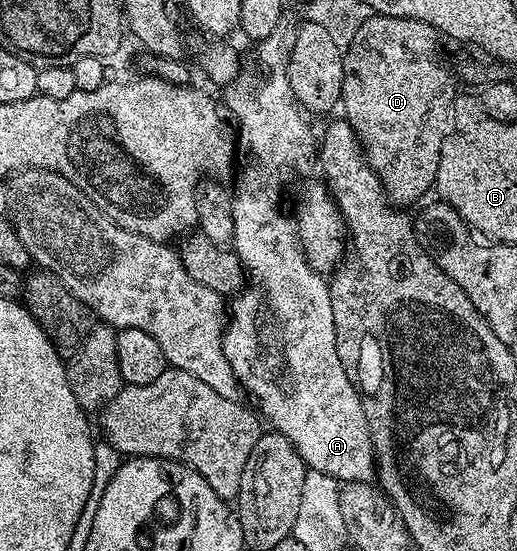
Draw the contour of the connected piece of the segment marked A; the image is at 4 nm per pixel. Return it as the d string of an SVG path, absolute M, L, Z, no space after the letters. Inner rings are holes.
M280 25L276 29L272 29L272 33L268 33L268 37L264 37L257 44L258 47L258 63L267 71L267 75L259 81L255 87L238 87L234 85L229 88L230 91L226 95L225 110L231 111L234 114L233 122L236 124L236 143L239 148L242 147L246 151L250 151L250 160L246 163L246 168L238 175L238 184L235 185L234 191L232 187L232 202L230 209L232 211L232 225L234 233L232 236L232 250L237 255L243 267L248 272L248 286L241 293L233 296L231 305L228 307L228 322L225 324L222 333L222 348L224 349L224 357L229 361L230 368L235 379L238 380L238 386L243 392L246 391L250 395L254 395L254 399L258 402L257 410L260 412L261 418L267 424L271 423L273 430L279 435L288 437L288 441L292 441L292 445L300 453L302 460L306 462L307 468L311 471L323 471L328 473L328 477L338 480L339 484L343 483L368 483L373 484L376 479L376 464L374 461L374 442L370 436L368 429L368 421L366 420L366 410L362 404L362 396L358 390L352 385L352 381L348 377L348 373L344 369L344 365L340 361L340 353L336 345L336 329L332 321L332 301L330 300L330 285L324 278L323 272L314 271L312 265L307 261L306 254L302 252L302 245L298 241L298 225L293 218L290 219L282 212L282 183L286 182L290 175L294 175L297 171L306 171L316 159L316 135L310 132L310 127L306 124L307 116L296 106L296 100L290 82L286 76L286 66L290 60L290 49L295 41L295 28L293 26Z

